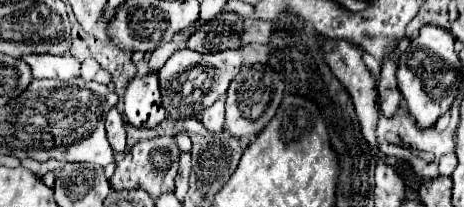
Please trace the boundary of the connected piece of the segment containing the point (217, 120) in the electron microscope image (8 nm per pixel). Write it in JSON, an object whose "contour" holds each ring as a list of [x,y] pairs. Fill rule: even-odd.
{"contour":[[[220,98],[218,102],[214,102],[210,108],[206,108],[202,112],[202,124],[210,130],[210,132],[220,132],[224,128],[224,98]]]}

